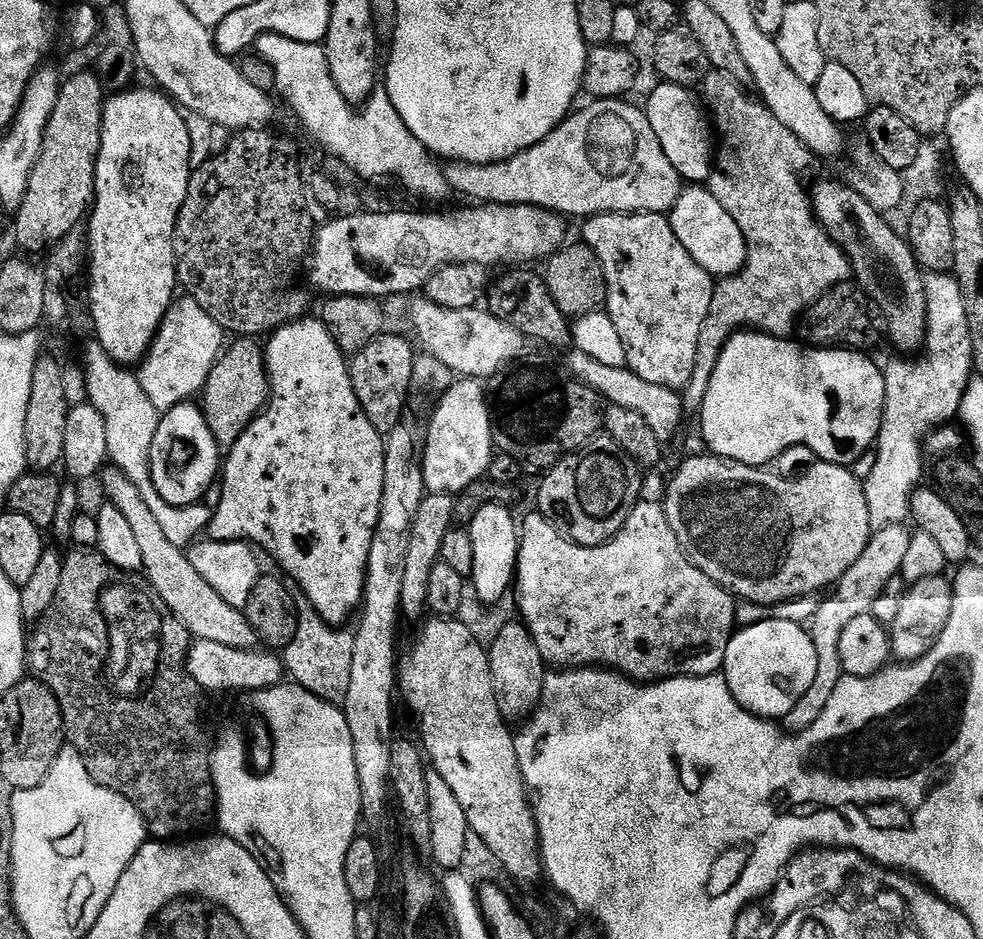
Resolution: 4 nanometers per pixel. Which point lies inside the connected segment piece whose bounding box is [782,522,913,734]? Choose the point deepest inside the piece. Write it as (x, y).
(885, 555)

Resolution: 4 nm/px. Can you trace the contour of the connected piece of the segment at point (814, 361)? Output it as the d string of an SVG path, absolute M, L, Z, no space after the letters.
M745 330L736 333L728 339L727 346L722 350L718 358L718 366L714 366L714 378L710 378L710 390L706 390L704 404L698 413L700 419L700 432L704 435L704 440L708 443L707 451L714 456L721 456L734 462L742 462L753 466L768 466L771 460L776 460L787 448L796 448L801 444L804 448L809 448L816 455L817 461L826 464L842 464L845 466L855 465L855 460L860 460L864 455L873 451L876 443L876 436L880 432L880 422L884 418L884 373L881 365L875 364L872 360L867 360L867 355L856 350L833 350L830 348L814 348L803 346L799 348L788 338L779 336L767 336L765 332L755 330Z

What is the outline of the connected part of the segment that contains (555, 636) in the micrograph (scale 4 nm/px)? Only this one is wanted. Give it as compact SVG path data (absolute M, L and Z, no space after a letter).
M645 499L636 505L630 514L626 526L607 544L599 548L584 548L569 540L559 528L555 528L549 520L544 519L539 511L532 510L528 517L522 520L522 535L520 537L520 556L516 560L516 579L514 581L514 596L520 599L520 612L523 623L527 624L542 658L549 665L557 664L560 670L574 668L586 668L599 666L609 670L615 670L621 676L629 677L637 682L655 682L657 680L671 680L673 676L710 676L719 673L724 667L726 650L732 641L733 632L737 631L736 609L737 597L727 592L722 586L710 579L702 570L698 570L692 564L684 547L678 542L674 530L664 513L663 503Z

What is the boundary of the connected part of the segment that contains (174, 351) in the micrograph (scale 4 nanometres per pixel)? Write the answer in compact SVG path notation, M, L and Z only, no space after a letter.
M184 294L173 301L152 347L148 349L136 372L142 390L146 391L147 398L157 412L169 412L174 406L195 399L203 391L213 366L223 353L226 344L224 339L224 329L198 302L194 302L192 296Z

